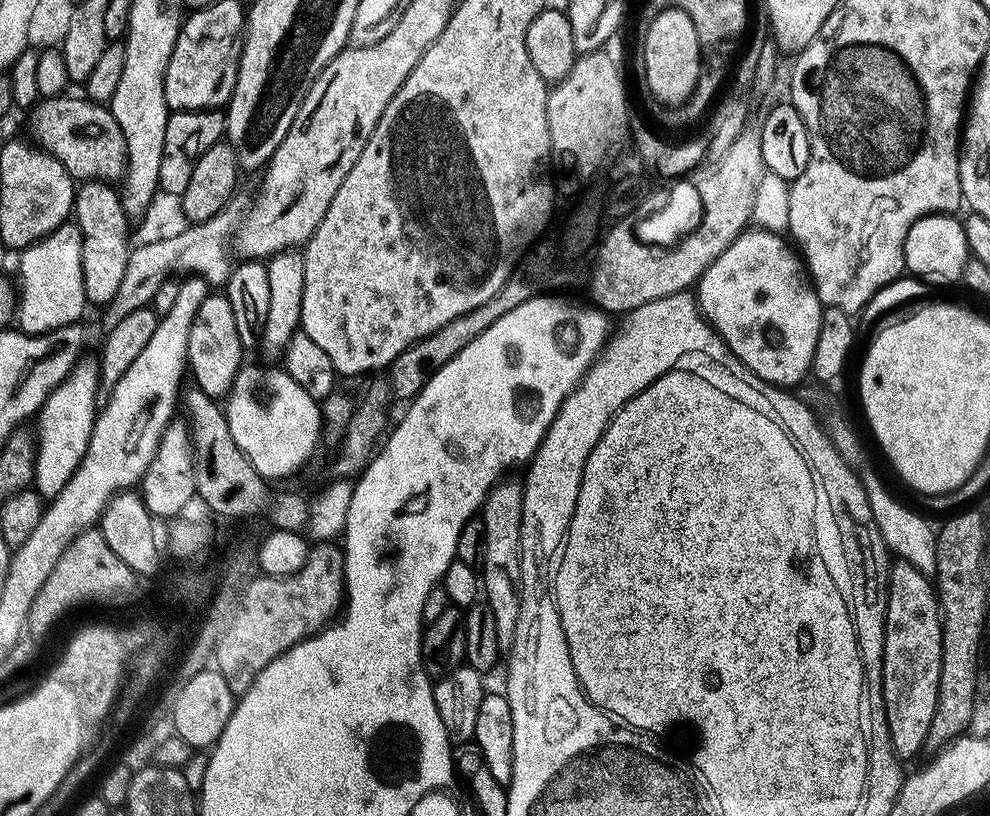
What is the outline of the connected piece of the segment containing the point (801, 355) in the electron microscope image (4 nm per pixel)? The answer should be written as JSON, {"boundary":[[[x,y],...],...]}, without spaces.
{"boundary":[[[761,230],[741,232],[733,244],[701,274],[694,293],[704,319],[745,367],[768,384],[792,390],[796,388],[795,384],[809,379],[825,313],[801,257],[784,245],[784,238],[775,232]]]}

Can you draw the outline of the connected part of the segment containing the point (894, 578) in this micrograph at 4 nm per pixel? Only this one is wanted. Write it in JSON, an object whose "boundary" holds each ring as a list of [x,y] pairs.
{"boundary":[[[896,560],[888,569],[882,676],[878,681],[882,684],[890,742],[901,762],[909,762],[925,751],[926,734],[930,734],[930,722],[934,722],[934,710],[938,706],[943,633],[940,598],[933,581],[914,570],[910,562]]]}

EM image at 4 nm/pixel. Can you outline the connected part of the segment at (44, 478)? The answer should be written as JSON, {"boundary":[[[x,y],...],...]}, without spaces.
{"boundary":[[[81,359],[71,373],[62,381],[44,400],[38,415],[35,417],[34,439],[36,441],[36,472],[34,475],[34,487],[41,497],[51,498],[61,492],[70,482],[72,475],[78,470],[82,458],[88,449],[88,440],[92,437],[92,427],[96,421],[98,400],[96,404],[96,391],[102,388],[100,379],[99,359]]]}

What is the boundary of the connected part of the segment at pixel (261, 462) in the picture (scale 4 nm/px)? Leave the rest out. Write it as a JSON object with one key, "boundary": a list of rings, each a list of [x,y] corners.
{"boundary":[[[251,362],[245,363],[240,373],[232,379],[223,412],[238,450],[269,482],[280,480],[283,476],[294,475],[316,452],[316,443],[320,440],[320,428],[322,429],[321,405],[314,398],[310,398],[310,394],[306,394],[302,386],[298,386],[298,382],[294,382],[294,378],[290,378],[290,374],[285,372],[283,367],[259,368]]]}

